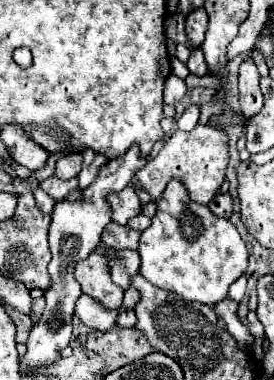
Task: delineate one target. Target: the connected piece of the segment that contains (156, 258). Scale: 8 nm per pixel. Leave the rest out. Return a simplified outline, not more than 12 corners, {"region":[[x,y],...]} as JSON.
{"region":[[171,179],[139,237],[141,275],[217,305],[247,269],[227,219]]}

